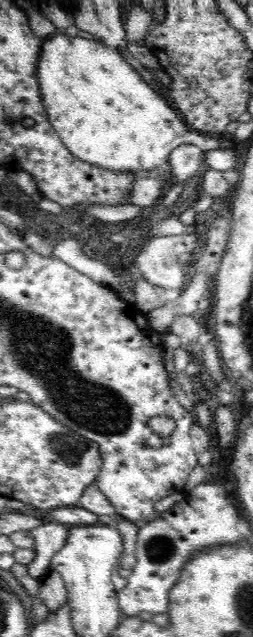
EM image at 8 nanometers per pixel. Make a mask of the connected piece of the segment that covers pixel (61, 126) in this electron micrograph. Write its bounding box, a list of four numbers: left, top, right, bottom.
[37,32,220,172]

